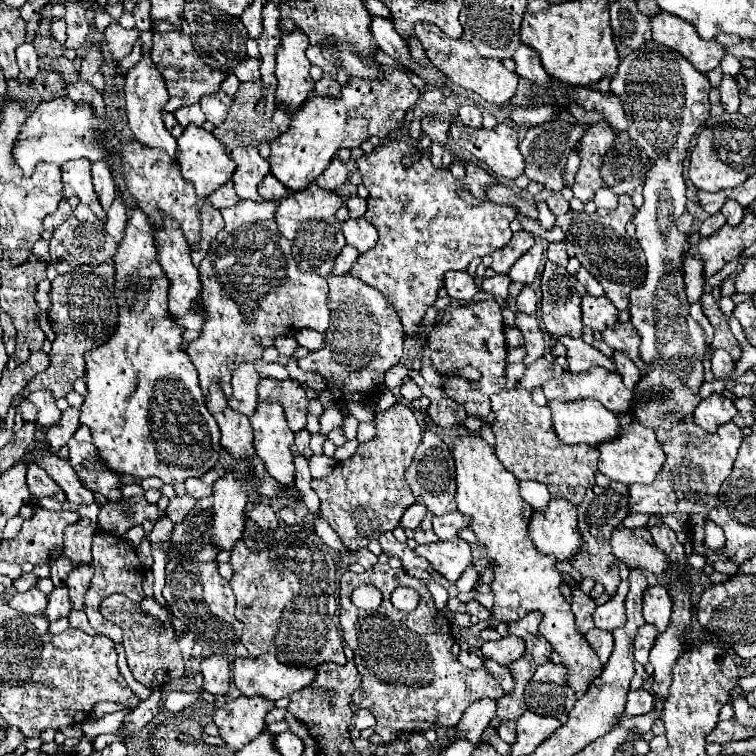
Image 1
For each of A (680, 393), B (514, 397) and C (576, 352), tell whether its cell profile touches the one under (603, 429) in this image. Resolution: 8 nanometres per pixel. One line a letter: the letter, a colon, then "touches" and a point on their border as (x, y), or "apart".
A: apart
B: touches (557, 434)
C: apart

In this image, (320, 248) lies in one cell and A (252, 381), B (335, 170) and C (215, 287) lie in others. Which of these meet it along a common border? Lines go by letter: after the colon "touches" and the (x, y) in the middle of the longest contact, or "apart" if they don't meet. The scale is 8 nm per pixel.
A: apart
B: touches (325, 187)
C: touches (292, 248)

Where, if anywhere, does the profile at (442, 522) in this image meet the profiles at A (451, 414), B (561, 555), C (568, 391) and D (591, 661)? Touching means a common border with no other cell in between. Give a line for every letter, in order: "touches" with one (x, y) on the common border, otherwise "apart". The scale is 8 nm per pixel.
A: apart
B: apart
C: apart
D: touches (464, 516)

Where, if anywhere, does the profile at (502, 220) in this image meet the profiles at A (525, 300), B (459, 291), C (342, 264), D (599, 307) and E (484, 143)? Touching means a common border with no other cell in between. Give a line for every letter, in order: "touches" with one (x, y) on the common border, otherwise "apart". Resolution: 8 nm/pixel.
A: apart
B: touches (448, 271)
C: touches (354, 263)
D: apart
E: touches (486, 169)

